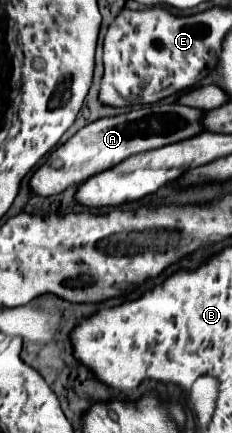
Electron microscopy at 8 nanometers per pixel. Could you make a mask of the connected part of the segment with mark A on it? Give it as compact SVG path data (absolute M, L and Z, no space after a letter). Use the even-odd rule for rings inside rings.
M146 105L142 109L114 115L114 117L102 117L94 123L88 123L82 127L74 137L70 137L64 145L56 147L54 157L64 161L62 169L50 169L46 163L38 167L30 179L30 191L34 195L50 197L66 191L72 185L84 183L88 177L112 169L126 157L134 153L142 153L148 149L158 149L188 137L194 137L196 131L196 119L200 119L200 111L184 105Z

